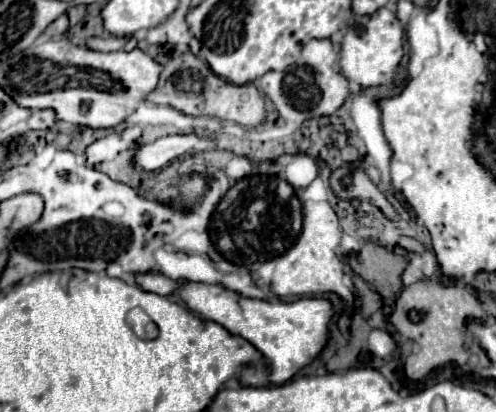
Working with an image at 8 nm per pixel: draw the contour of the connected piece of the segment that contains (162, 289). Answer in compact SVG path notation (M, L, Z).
M147 273L147 275L137 275L137 285L145 291L151 291L151 293L157 293L157 295L169 295L175 291L175 281L167 279L165 275L161 273Z

